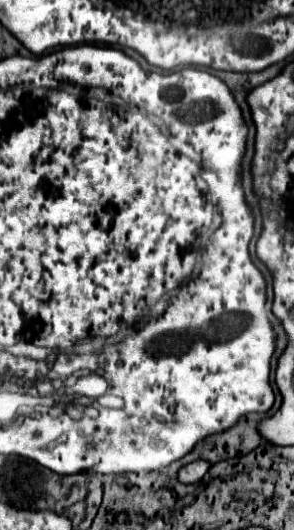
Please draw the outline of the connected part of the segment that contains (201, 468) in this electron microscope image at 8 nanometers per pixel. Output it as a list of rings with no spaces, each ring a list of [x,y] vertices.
[[[200,459],[200,461],[194,461],[194,463],[190,463],[190,465],[186,465],[186,467],[182,467],[180,469],[180,473],[178,473],[178,479],[182,481],[182,483],[196,483],[196,481],[200,481],[202,477],[204,477],[204,473],[210,469],[210,463],[208,461],[204,461],[204,459]]]

